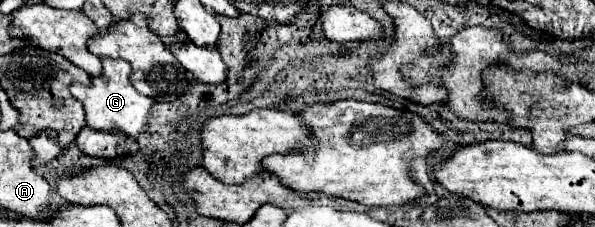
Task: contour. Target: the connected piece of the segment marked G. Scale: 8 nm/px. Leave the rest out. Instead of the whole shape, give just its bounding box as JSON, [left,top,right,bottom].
[70,59,154,139]

